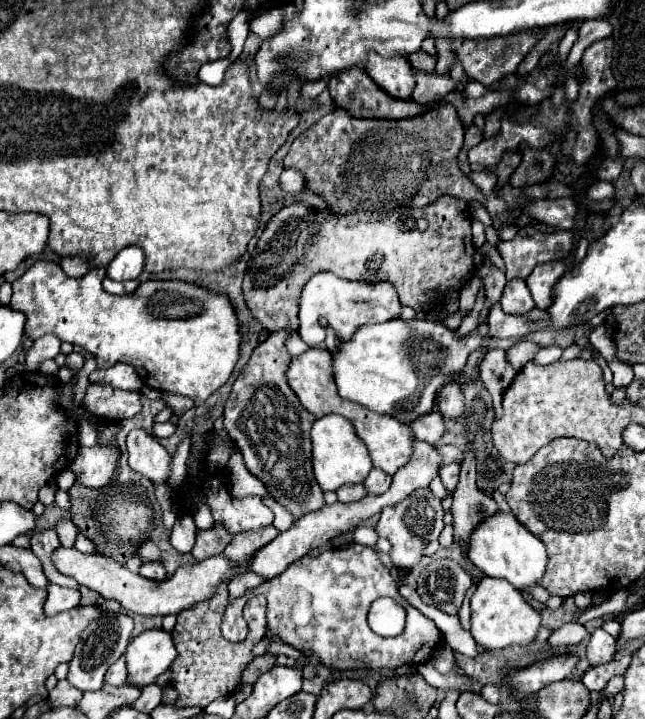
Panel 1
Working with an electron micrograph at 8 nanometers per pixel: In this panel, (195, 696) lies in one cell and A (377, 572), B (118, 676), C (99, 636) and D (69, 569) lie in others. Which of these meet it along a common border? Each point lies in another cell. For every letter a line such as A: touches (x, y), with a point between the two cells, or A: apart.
A: touches (266, 610)
B: apart
C: apart
D: touches (202, 601)

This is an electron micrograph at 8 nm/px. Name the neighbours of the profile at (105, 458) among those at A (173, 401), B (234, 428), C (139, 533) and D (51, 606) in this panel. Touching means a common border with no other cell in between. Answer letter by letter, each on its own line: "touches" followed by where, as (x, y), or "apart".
A: apart
B: apart
C: touches (92, 487)
D: apart

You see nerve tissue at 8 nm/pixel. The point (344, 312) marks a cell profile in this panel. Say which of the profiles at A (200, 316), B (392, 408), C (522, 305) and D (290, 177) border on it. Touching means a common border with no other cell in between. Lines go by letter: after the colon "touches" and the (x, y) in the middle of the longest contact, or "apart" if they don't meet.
A: apart
B: touches (367, 324)
C: apart
D: apart

